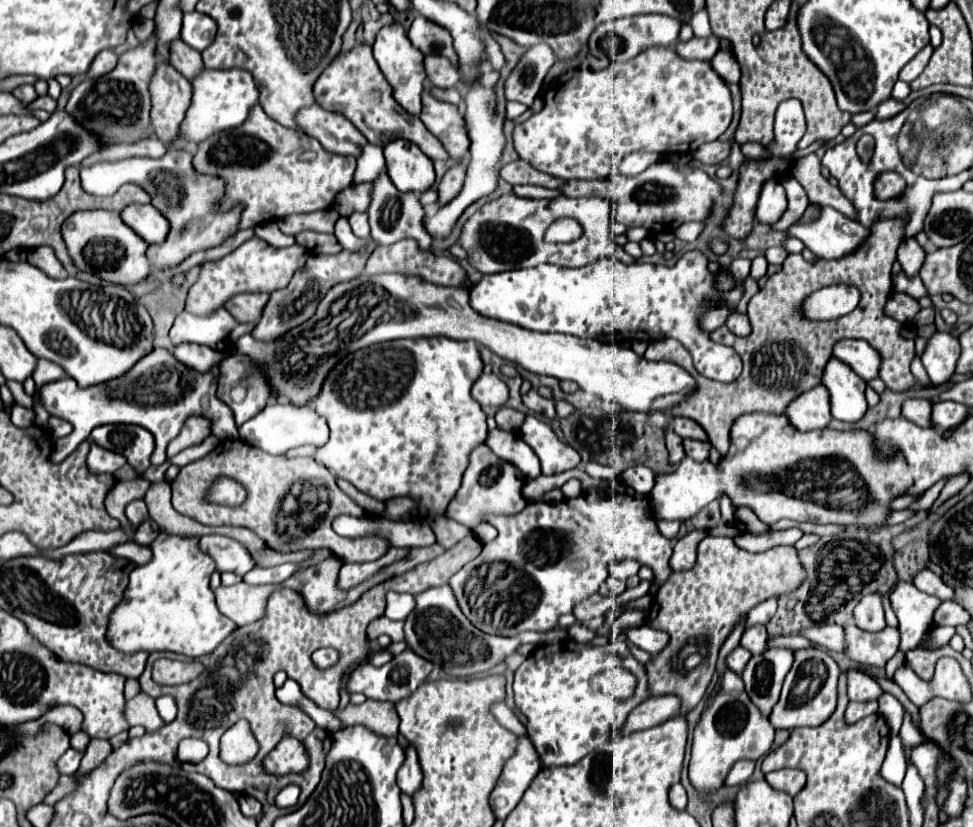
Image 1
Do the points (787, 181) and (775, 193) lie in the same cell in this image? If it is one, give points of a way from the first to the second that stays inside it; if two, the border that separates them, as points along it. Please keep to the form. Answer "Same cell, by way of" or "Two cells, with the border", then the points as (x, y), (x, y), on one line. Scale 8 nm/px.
Two cells, with the border (772, 226), (781, 220), (788, 208), (786, 190), (783, 188), (780, 180)

